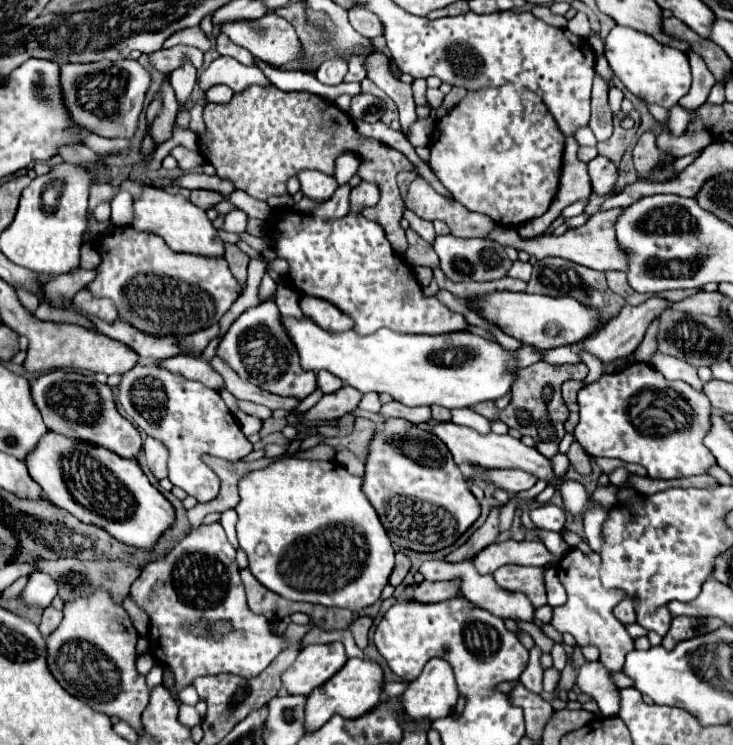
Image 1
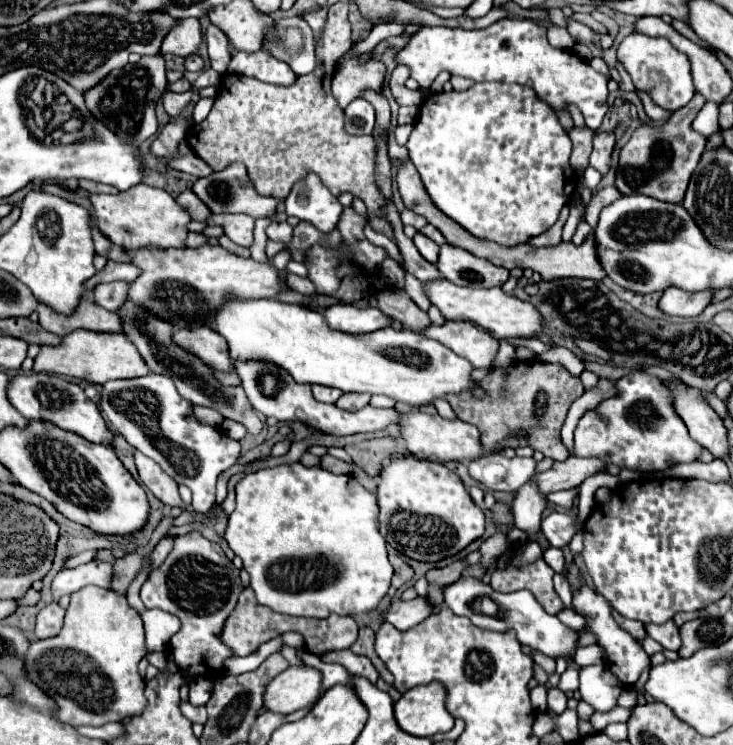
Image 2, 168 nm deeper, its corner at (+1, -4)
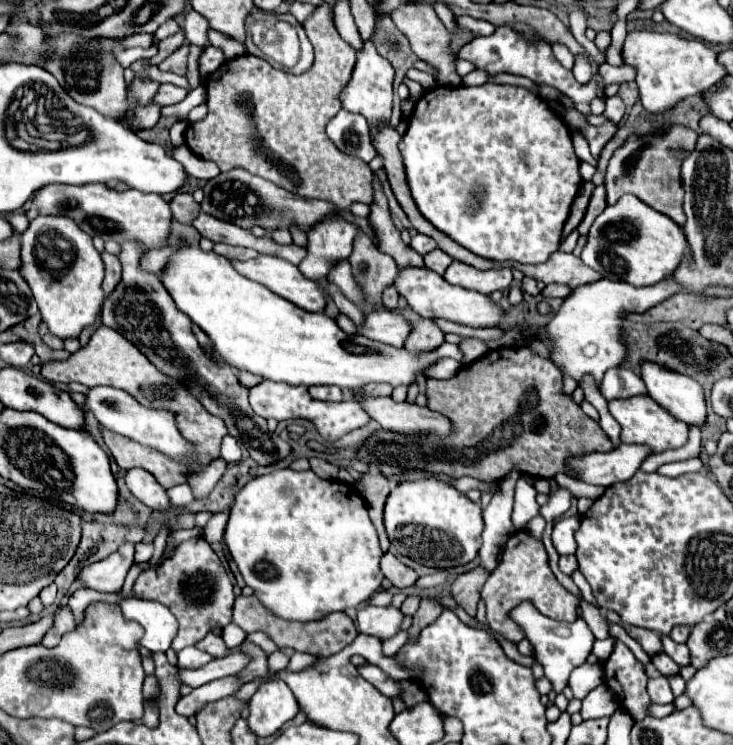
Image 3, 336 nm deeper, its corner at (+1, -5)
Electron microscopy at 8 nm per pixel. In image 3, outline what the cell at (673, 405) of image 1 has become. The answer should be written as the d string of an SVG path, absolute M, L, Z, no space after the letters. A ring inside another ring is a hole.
M648 394L630 396L624 400L612 400L608 402L608 406L614 420L622 426L620 442L624 444L642 444L642 446L648 446L652 452L664 452L670 448L680 448L688 442L688 426L676 420L672 414L668 414Z

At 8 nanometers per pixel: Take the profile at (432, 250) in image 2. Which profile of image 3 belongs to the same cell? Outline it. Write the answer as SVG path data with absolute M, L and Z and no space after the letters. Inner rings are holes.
M436 248L430 254L424 254L424 262L426 262L426 268L430 268L430 270L434 270L438 274L444 274L444 270L450 266L452 258L446 252Z

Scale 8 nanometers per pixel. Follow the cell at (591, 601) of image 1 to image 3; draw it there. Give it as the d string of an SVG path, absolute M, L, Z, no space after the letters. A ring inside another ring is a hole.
M614 638L612 662L604 664L604 680L606 686L618 696L620 706L634 720L642 720L646 716L646 706L650 704L650 696L646 692L648 676L630 648L618 638Z

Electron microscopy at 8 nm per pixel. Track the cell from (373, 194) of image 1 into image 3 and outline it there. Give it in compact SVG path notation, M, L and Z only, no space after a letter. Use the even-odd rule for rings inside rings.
M356 236L354 250L348 260L352 264L352 272L354 272L356 282L364 288L370 302L378 306L378 302L382 302L380 300L382 290L388 284L392 284L394 278L398 276L400 268L396 266L394 258L380 252L374 246L374 242L370 242L370 238Z

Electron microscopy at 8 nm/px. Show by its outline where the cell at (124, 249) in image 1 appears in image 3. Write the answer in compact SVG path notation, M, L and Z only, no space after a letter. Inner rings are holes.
M256 256L252 260L230 260L236 270L254 282L268 286L274 294L294 302L308 312L322 312L326 306L324 294L316 282L302 276L298 266L276 256Z

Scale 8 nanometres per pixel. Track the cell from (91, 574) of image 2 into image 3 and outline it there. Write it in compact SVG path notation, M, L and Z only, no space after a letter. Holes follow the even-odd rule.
M122 544L118 552L78 570L76 582L98 592L118 592L134 564L134 544Z

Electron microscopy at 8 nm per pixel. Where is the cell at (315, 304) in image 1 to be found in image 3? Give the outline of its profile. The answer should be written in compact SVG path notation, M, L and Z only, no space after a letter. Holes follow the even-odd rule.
M384 310L366 314L362 326L356 328L356 334L362 334L362 336L378 340L378 342L392 344L396 348L404 346L408 332L410 332L410 324L400 314L384 312Z

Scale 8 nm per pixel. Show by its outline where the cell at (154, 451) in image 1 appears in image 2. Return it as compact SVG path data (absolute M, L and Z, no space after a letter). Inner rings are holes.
M138 451L134 453L134 461L136 461L140 481L154 493L156 499L160 499L164 505L188 510L188 507L180 499L178 483L174 483L174 479L168 477L156 461L150 461L150 457L146 457Z

